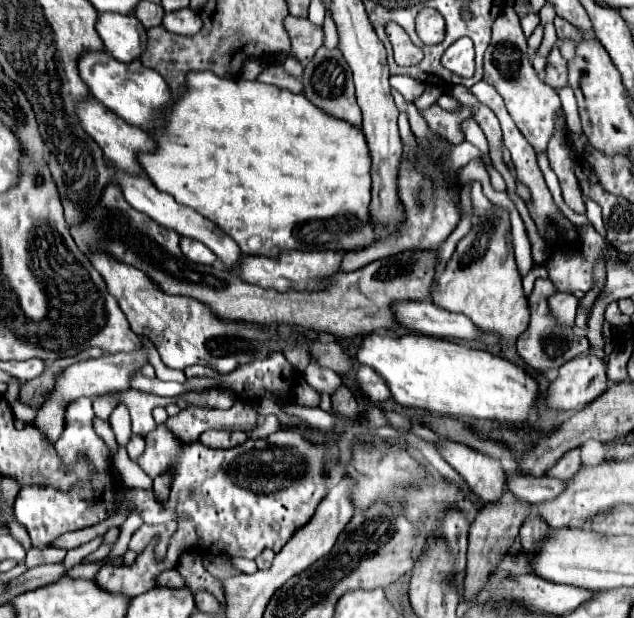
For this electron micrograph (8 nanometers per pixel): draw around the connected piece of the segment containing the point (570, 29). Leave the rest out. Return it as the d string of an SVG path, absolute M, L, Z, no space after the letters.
M556 16L556 20L554 20L554 26L556 26L556 34L558 34L560 40L568 38L568 40L572 40L574 44L578 44L578 42L584 38L584 34L582 34L576 26L572 26L570 22L566 22L566 20L558 18L558 16Z

